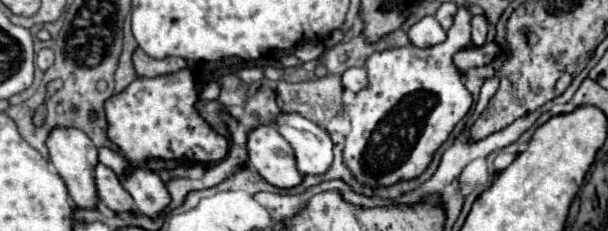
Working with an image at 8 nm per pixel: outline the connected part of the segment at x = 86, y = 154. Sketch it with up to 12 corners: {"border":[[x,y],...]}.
{"border":[[53,128],[49,160],[79,208],[95,208],[97,148],[83,130]]}

